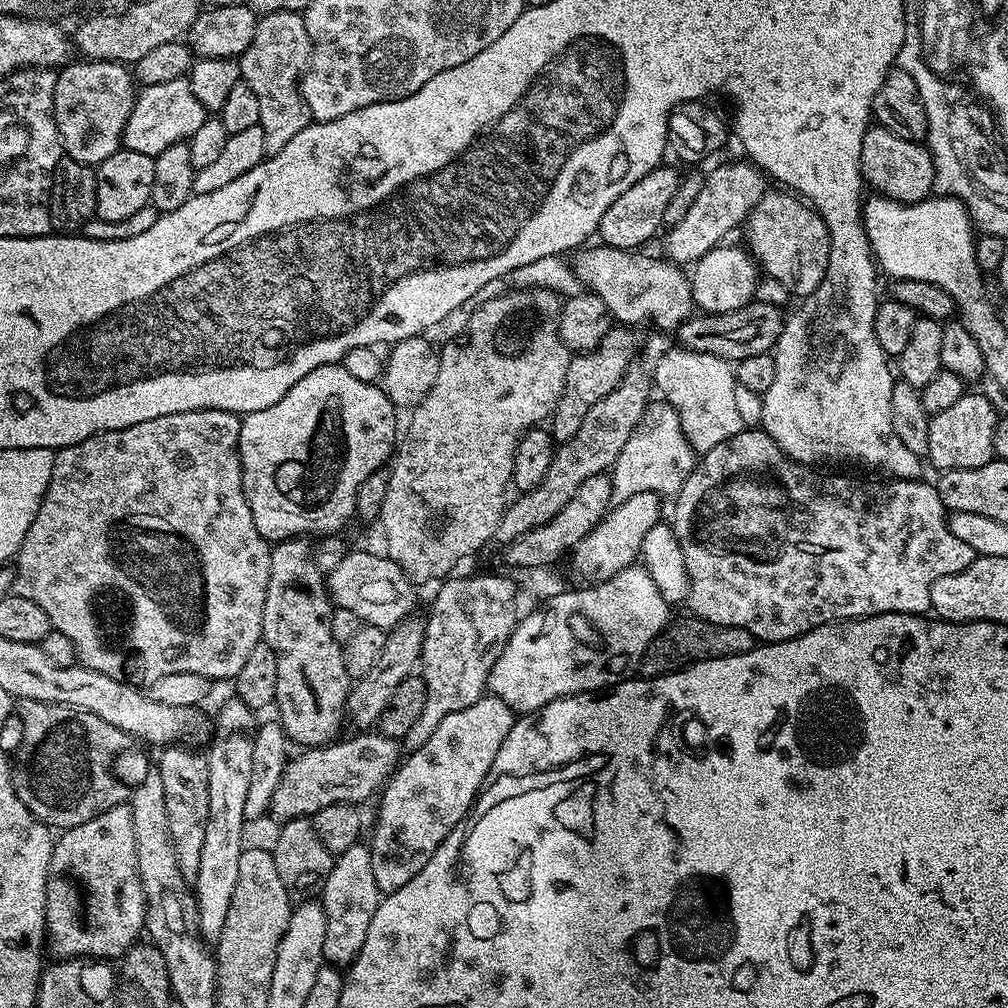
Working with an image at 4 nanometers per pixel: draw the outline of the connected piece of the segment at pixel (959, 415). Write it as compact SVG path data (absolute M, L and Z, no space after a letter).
M965 391L954 406L942 410L942 414L931 417L930 426L930 450L926 457L936 470L949 472L950 470L970 470L974 466L986 466L995 456L994 434L998 411L980 392Z

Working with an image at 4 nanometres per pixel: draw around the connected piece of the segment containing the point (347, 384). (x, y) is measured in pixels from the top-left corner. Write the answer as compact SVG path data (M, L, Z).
M343 363L327 364L310 370L310 374L306 374L306 378L294 382L294 386L290 386L290 390L286 390L286 394L282 394L282 398L278 398L278 402L274 402L274 406L266 406L266 410L254 410L247 413L240 421L240 469L242 470L242 486L246 494L246 502L250 506L250 514L254 514L254 526L258 526L258 534L262 534L262 538L269 542L279 542L293 538L308 538L311 537L311 532L317 532L315 535L320 538L339 533L340 527L348 519L353 519L358 498L358 486L362 486L362 482L366 482L366 478L370 478L370 474L385 467L393 455L394 445L398 440L396 415L398 415L396 405L390 402L390 398L379 383L371 384L352 377L344 368Z

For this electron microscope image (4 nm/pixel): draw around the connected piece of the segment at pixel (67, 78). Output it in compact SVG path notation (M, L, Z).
M77 59L56 72L54 118L63 155L74 162L101 164L110 154L120 151L126 118L136 101L138 85L133 73L114 60Z

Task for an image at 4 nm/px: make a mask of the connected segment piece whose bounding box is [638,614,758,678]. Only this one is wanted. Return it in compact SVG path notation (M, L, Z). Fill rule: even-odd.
M685 614L681 620L673 619L668 627L658 633L651 646L644 651L638 672L644 678L667 676L669 672L677 671L690 664L699 664L701 660L717 660L746 654L751 648L757 647L757 644L755 636L751 636L738 626L718 626L698 616Z

